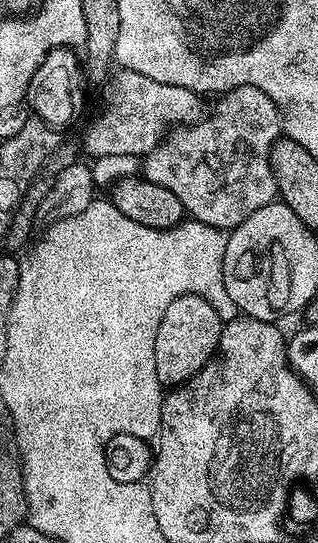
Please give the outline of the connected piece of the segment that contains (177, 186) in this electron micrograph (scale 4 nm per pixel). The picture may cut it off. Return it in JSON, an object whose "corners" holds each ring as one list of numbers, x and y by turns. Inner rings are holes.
{"corners":[[238,86,217,99,214,111,202,121,171,129,162,143,141,163,141,173,152,184,168,188,193,221,227,232,256,208,275,201,278,185,272,176,270,153,282,133,282,114,260,88]]}

